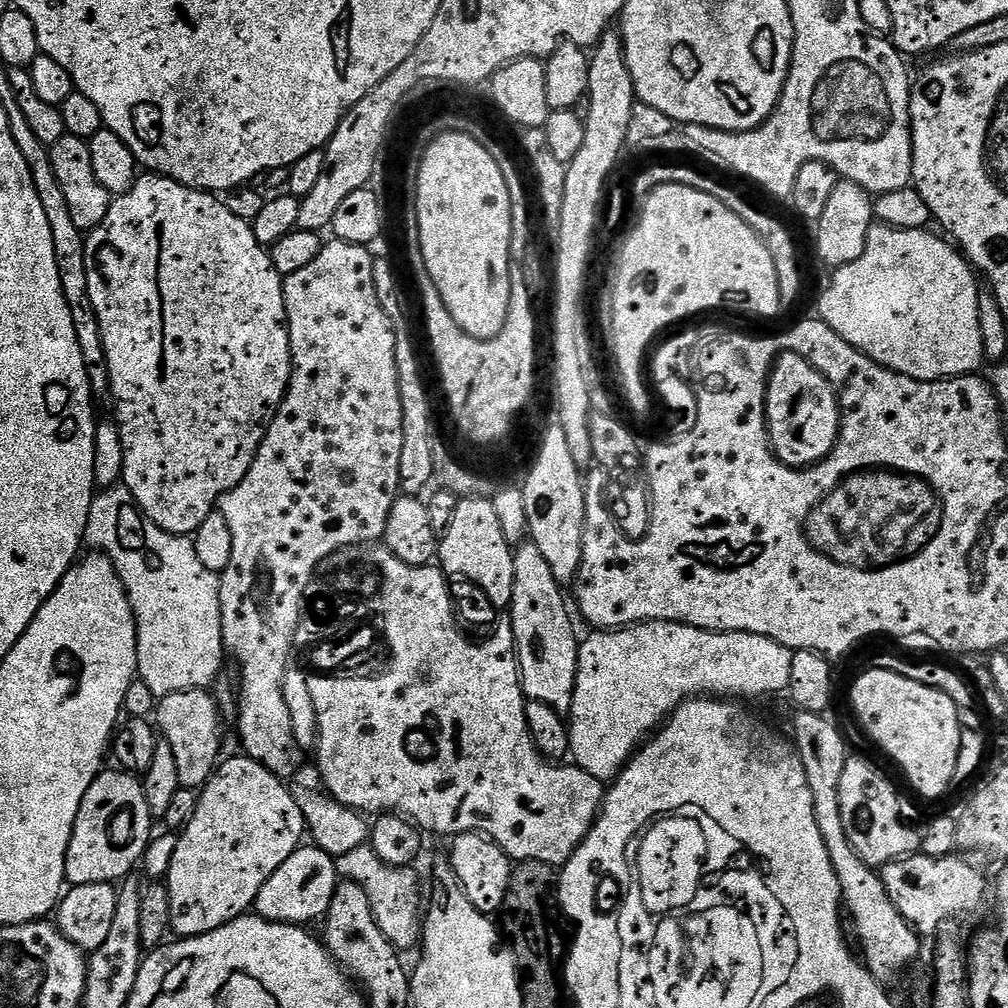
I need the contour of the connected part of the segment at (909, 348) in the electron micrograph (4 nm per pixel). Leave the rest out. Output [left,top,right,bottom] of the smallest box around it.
[819,223,985,380]

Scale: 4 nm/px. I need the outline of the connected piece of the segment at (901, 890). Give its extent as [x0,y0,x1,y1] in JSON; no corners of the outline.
[879,854,984,937]

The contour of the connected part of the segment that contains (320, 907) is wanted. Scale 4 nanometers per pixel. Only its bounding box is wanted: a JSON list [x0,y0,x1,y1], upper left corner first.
[254,844,339,924]

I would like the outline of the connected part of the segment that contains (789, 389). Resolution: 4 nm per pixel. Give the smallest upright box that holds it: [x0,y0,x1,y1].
[765,351,840,468]

